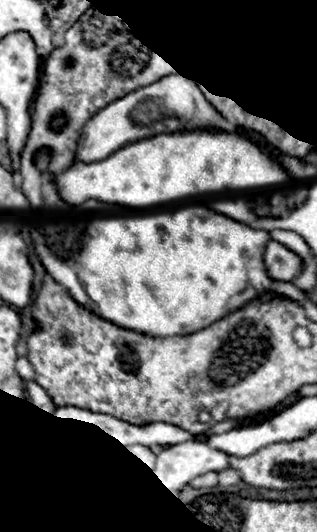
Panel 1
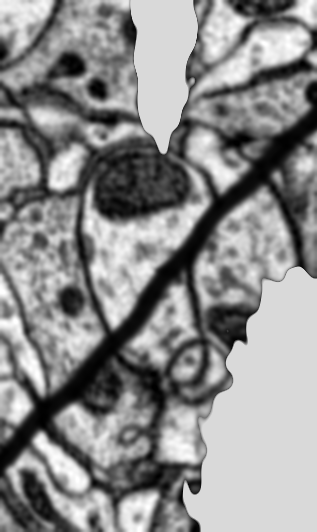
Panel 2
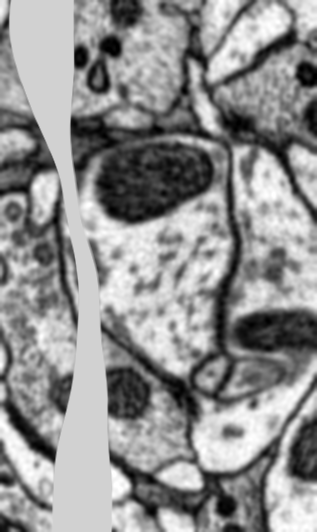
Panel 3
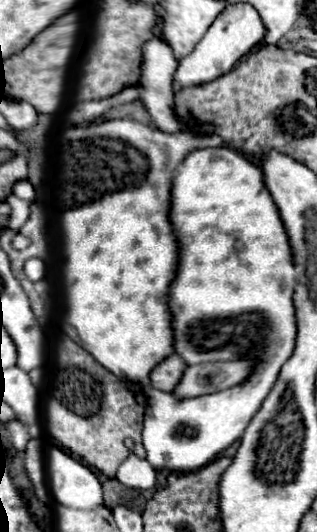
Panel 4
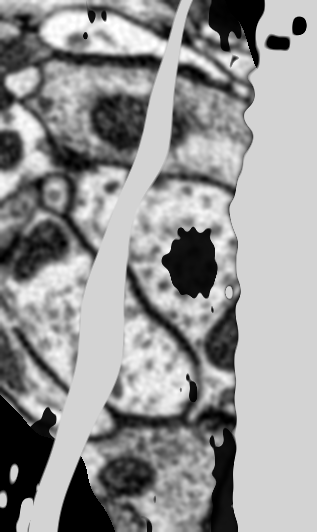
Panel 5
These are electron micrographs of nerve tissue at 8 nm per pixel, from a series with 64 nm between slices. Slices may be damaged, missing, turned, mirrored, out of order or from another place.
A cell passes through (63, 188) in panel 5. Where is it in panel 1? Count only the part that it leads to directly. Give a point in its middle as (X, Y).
(283, 265)

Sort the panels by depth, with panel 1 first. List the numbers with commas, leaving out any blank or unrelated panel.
1, 2, 3, 4, 5

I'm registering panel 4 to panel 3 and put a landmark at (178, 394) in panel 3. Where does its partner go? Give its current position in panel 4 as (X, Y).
(138, 393)

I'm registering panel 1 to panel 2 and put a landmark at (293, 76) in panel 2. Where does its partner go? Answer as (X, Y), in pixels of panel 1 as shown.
(42, 77)

